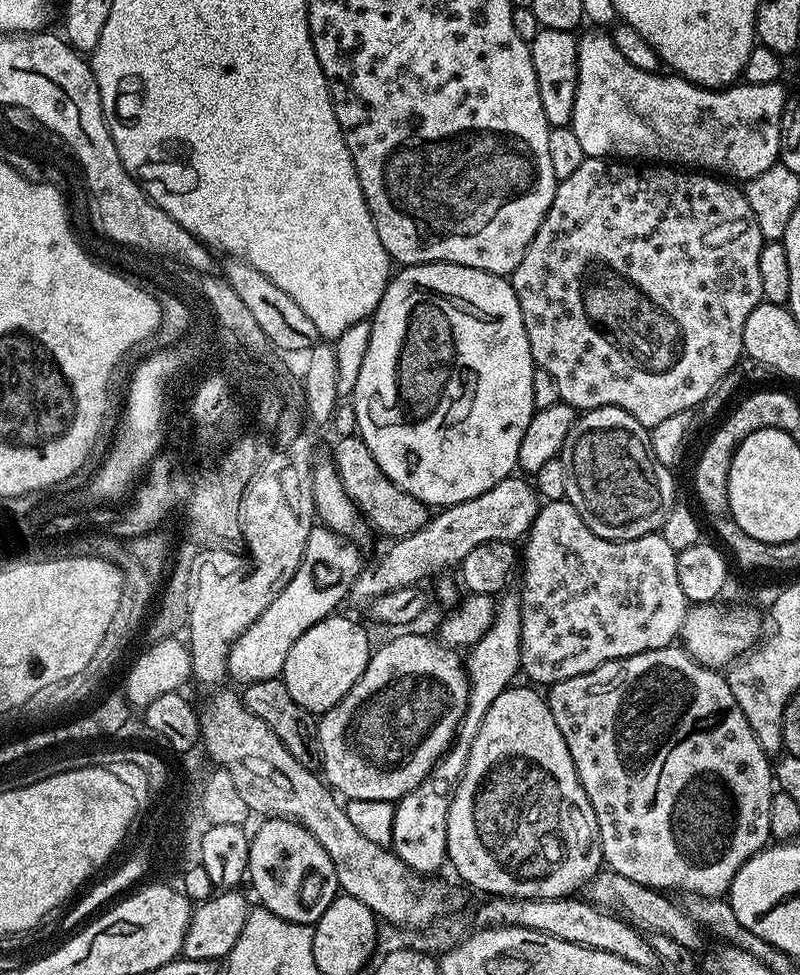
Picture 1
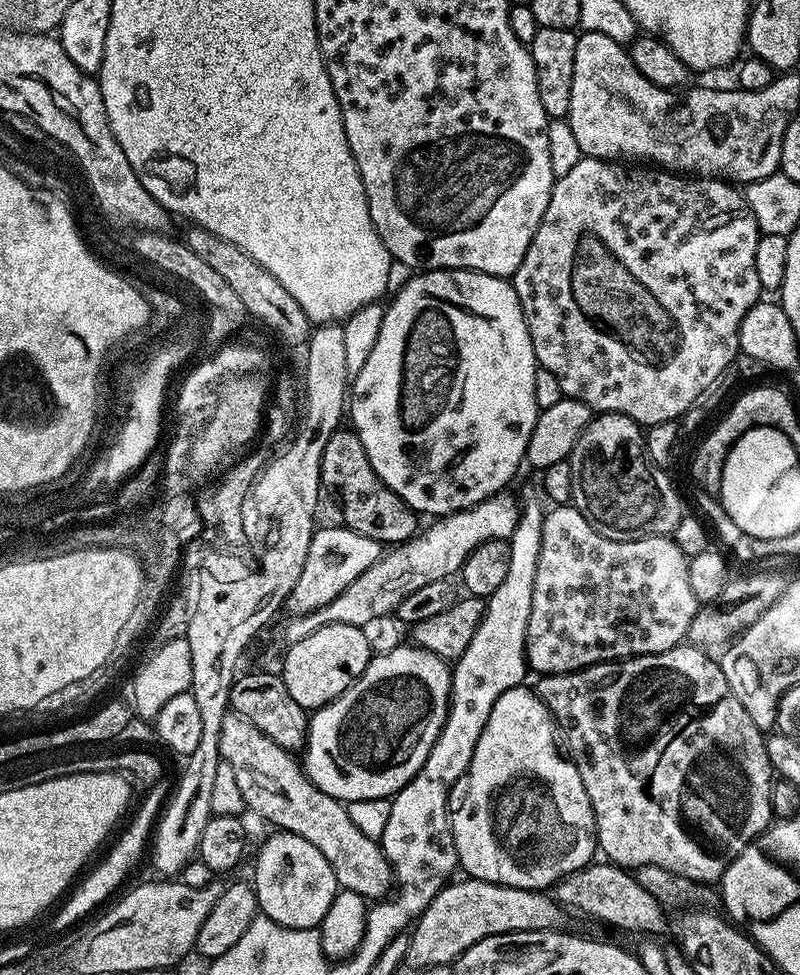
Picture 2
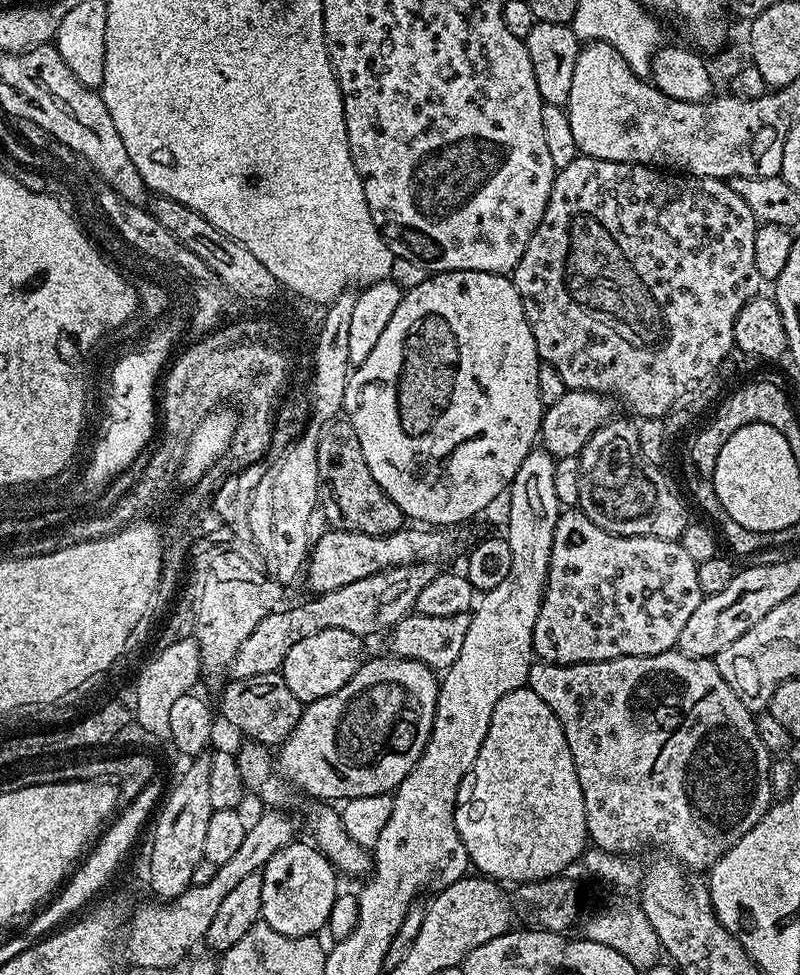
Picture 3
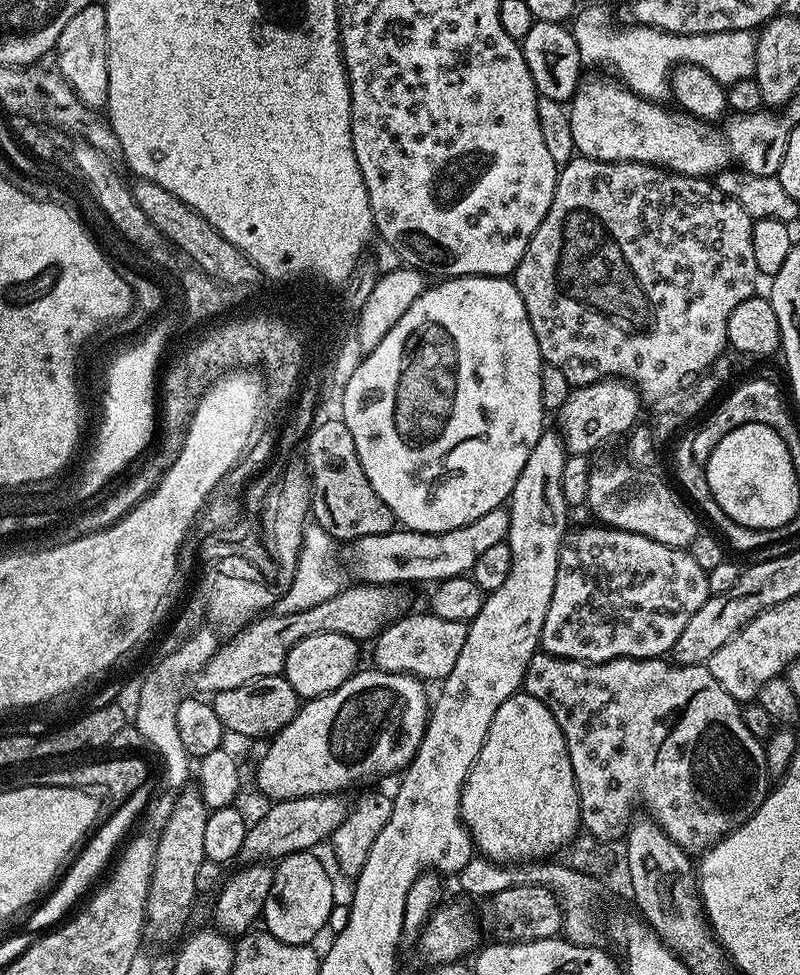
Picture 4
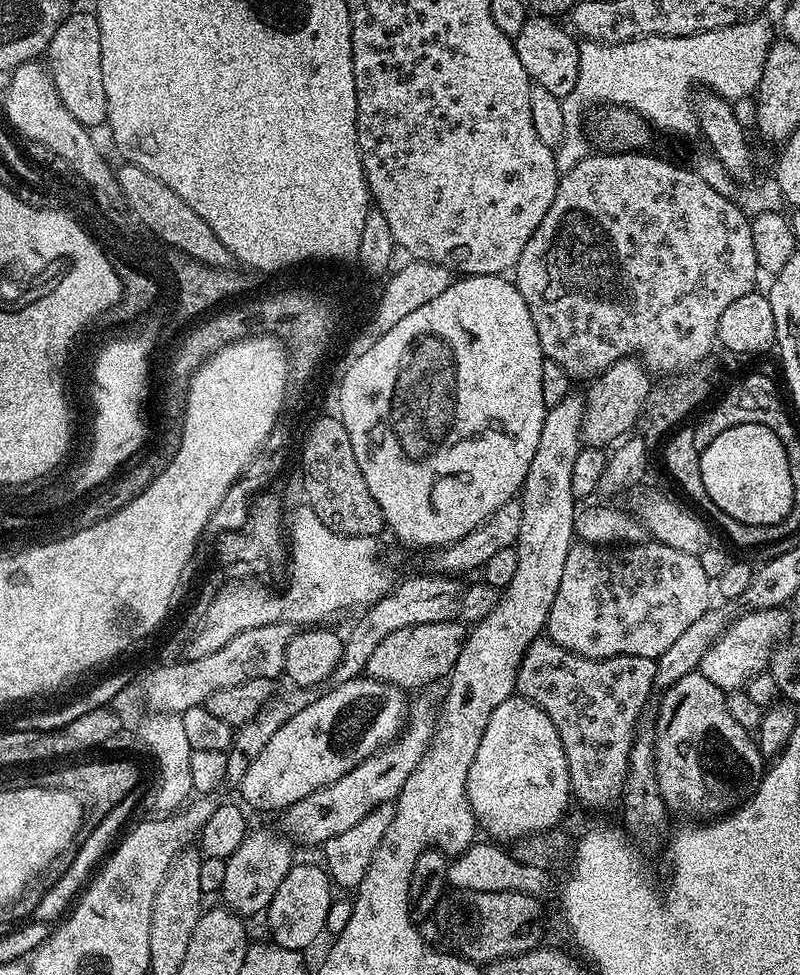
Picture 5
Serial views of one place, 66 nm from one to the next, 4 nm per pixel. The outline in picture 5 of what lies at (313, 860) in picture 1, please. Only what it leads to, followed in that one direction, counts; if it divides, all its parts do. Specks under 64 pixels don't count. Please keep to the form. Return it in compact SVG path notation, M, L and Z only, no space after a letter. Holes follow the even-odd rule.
M293 863L292 869L282 878L282 886L274 890L274 898L266 909L268 928L272 931L271 943L283 948L305 950L320 936L324 924L329 923L329 910L334 899L334 885L319 863ZM320 867L320 868L319 868ZM333 892L333 893L332 893Z

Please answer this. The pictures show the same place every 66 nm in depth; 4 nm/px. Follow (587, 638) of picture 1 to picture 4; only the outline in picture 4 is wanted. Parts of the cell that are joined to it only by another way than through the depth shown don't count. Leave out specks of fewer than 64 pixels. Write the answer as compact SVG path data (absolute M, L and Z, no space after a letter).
M595 526L596 528L580 528L569 531L564 538L564 544L560 547L558 558L558 578L554 578L554 594L550 598L550 610L546 610L546 622L542 622L542 634L540 635L540 648L549 652L551 656L566 658L567 660L584 660L588 664L601 664L607 660L655 660L667 655L682 634L683 627L689 622L710 595L708 575L702 570L698 562L695 562L692 554L687 549L666 546L656 542L654 538L646 538L642 534L623 532L617 528L607 526Z

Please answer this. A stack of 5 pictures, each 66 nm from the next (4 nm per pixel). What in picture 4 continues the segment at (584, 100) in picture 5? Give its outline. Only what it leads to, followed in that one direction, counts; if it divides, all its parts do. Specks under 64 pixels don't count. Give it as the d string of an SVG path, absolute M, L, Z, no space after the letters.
M600 4L581 7L577 11L570 27L574 42L578 42L581 61L585 65L601 64L604 68L613 68L617 81L648 100L664 102L669 99L669 76L677 64L697 64L725 86L749 79L755 73L756 36L752 32L734 30L683 36L641 24L616 24L612 24L607 10Z

